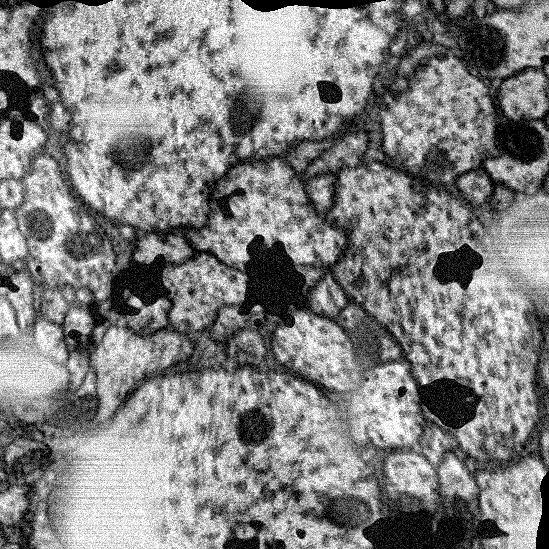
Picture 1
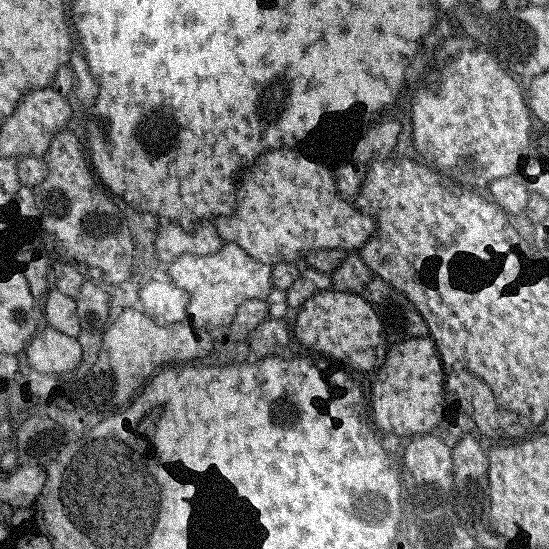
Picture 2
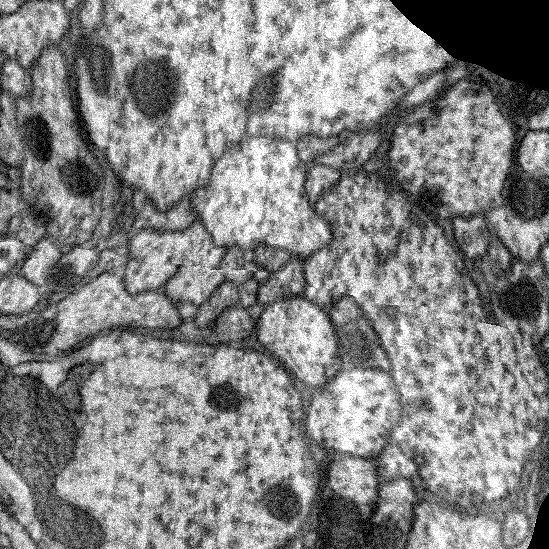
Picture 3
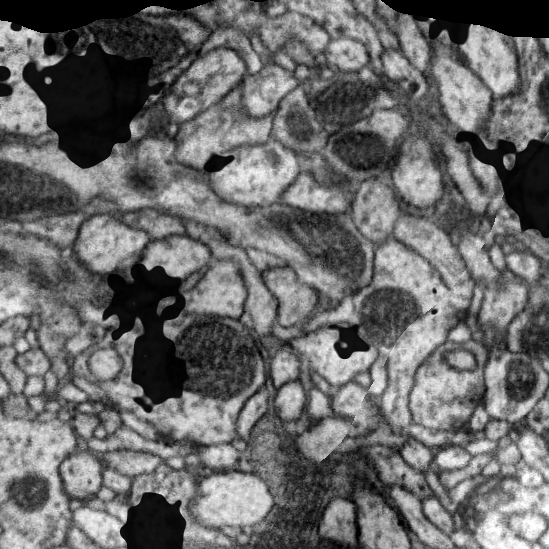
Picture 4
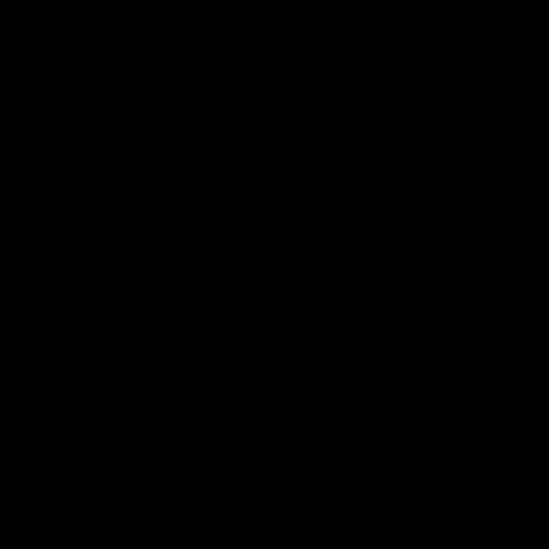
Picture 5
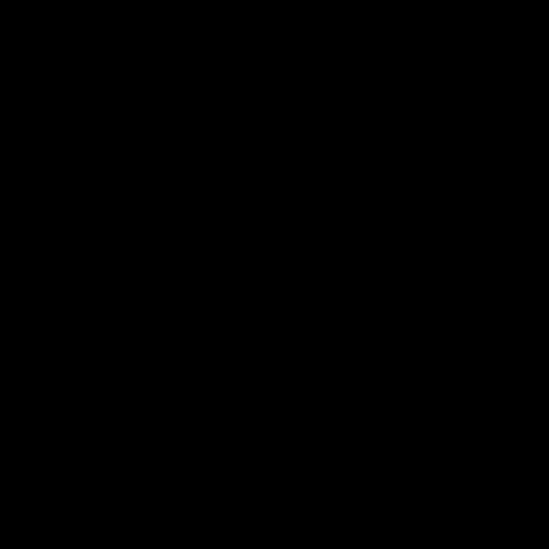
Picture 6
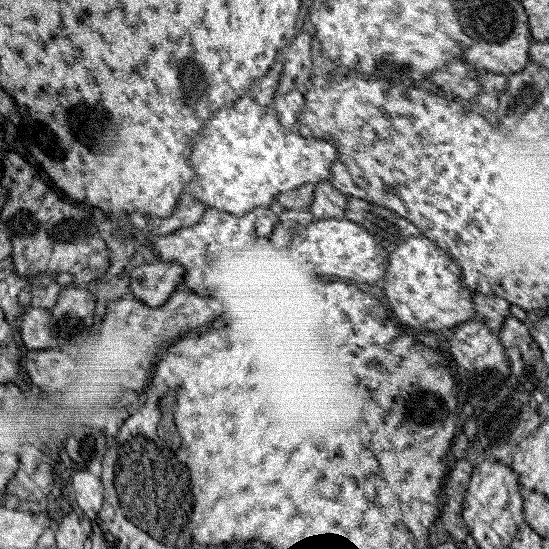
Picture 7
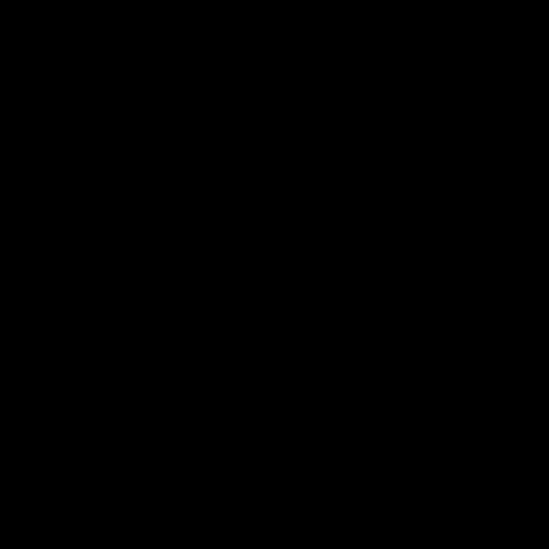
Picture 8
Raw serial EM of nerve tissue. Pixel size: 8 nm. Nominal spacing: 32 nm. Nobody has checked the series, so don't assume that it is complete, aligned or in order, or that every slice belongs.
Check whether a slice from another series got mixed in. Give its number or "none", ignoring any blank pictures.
4

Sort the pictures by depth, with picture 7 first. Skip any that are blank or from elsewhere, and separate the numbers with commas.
7, 3, 2, 1

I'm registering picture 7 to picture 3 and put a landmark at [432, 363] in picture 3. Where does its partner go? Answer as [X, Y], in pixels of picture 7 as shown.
[438, 206]

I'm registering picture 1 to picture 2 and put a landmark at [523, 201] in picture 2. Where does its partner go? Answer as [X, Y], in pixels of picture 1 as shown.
[489, 194]

